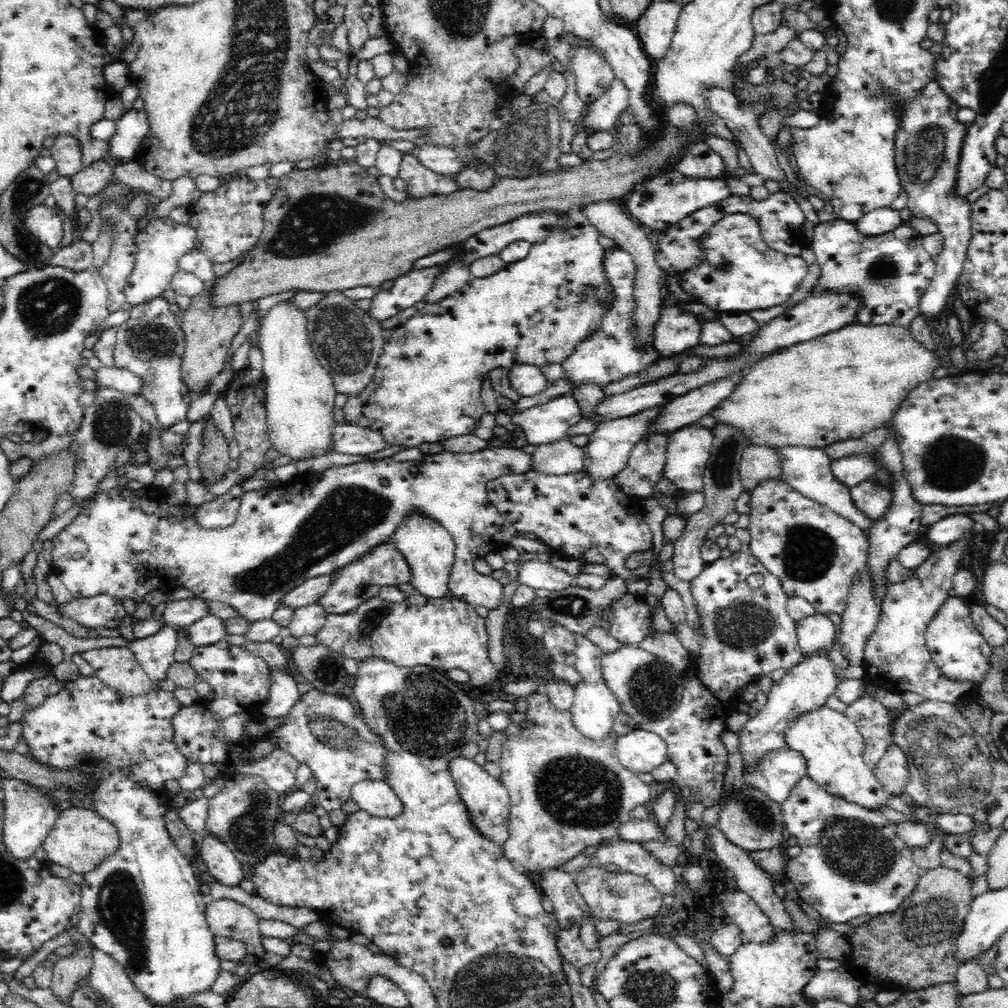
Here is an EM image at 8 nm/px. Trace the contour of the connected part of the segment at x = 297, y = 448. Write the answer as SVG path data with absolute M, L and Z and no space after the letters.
M289 300L281 301L270 308L261 320L258 345L264 358L263 377L265 380L265 404L267 433L272 448L281 455L290 456L292 462L308 460L313 456L327 453L332 444L332 430L337 425L334 419L335 398L339 394L334 388L333 378L320 365L313 352L308 329L306 329L305 310L296 309Z

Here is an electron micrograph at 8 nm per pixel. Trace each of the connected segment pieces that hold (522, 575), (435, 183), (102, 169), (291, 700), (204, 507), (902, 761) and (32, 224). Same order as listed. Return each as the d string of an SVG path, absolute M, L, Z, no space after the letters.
M537 559L522 562L517 570L517 576L521 584L549 591L564 590L570 585L576 585L577 578L577 575L553 566L550 561L542 562Z
M402 153L399 177L406 181L405 190L410 198L426 198L438 194L452 194L460 185L452 175L436 173L422 165L412 153Z
M97 160L90 166L83 167L68 179L76 193L85 194L88 198L100 192L110 182L120 183L117 178L113 177L112 164L103 160Z
M271 669L267 682L269 693L266 705L261 708L264 717L278 718L293 709L294 703L301 697L296 684L299 679L290 675L290 671Z
M241 479L233 488L222 496L217 496L208 502L200 504L194 513L194 519L200 527L210 529L222 529L230 526L238 517L240 498L244 494Z
M892 743L874 769L874 775L880 781L880 785L890 791L892 796L900 796L905 792L909 779L909 760L906 753Z
M42 204L32 206L22 216L22 222L50 250L55 250L62 242L62 218L56 209Z

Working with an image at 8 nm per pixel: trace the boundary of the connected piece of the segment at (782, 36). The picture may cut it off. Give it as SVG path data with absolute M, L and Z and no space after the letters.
M785 25L776 27L776 30L770 34L755 34L750 50L738 57L737 66L748 65L749 62L760 57L770 57L780 52L784 46L788 46L794 34L798 35L798 31Z

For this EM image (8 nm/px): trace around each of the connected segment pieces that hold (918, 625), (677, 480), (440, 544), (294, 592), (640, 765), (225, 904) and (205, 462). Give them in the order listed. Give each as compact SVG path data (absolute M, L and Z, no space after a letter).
M972 528L972 532L956 542L932 552L914 574L896 584L889 584L886 598L882 600L881 616L874 632L870 634L864 648L864 681L869 686L886 687L896 694L916 692L926 701L955 704L960 700L978 696L980 684L970 681L954 681L938 668L926 646L926 628L938 613L942 603L950 596L953 576L961 567L962 556L970 544L970 538L982 529Z
M690 424L684 426L674 432L668 434L666 465L664 466L663 478L670 480L678 489L684 493L703 492L703 475L707 468L708 459L711 456L713 447L713 432L707 427L700 427L698 425Z
M412 512L408 514L394 534L390 536L391 543L406 559L411 570L409 583L428 598L437 599L446 596L449 590L449 576L455 562L455 540L453 536L437 521Z
M334 573L309 578L302 582L300 586L296 586L296 588L290 590L288 594L282 596L280 602L278 602L278 606L288 605L296 610L307 604L314 604L328 590L328 586L332 584L332 580L334 580Z
M637 727L619 736L615 751L620 764L636 774L652 772L668 760L666 741L658 734Z
M208 899L205 913L214 935L244 942L248 952L254 954L256 961L265 966L267 954L261 943L263 936L258 929L260 918L252 909L236 900Z
M210 415L206 417L206 424L202 430L202 450L198 457L198 465L202 470L200 484L216 482L229 470L228 444L222 431L216 427Z

